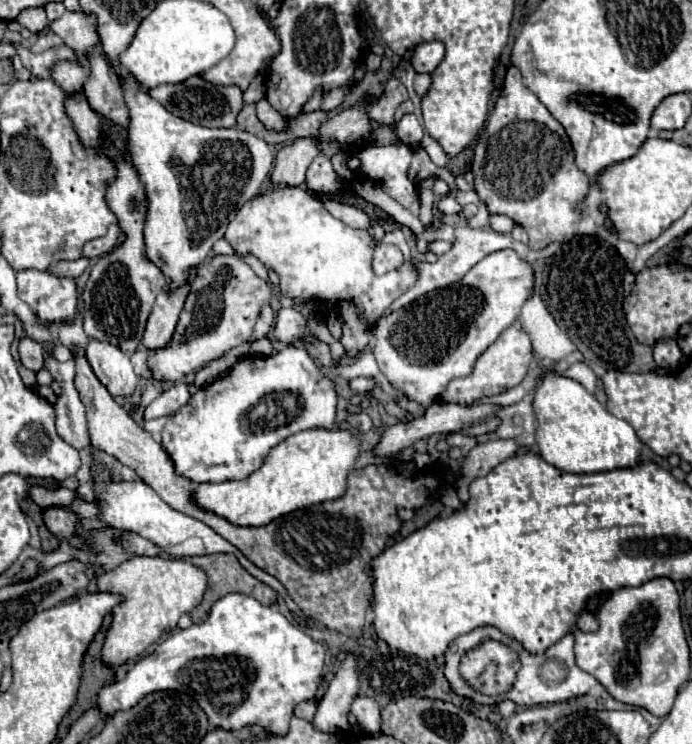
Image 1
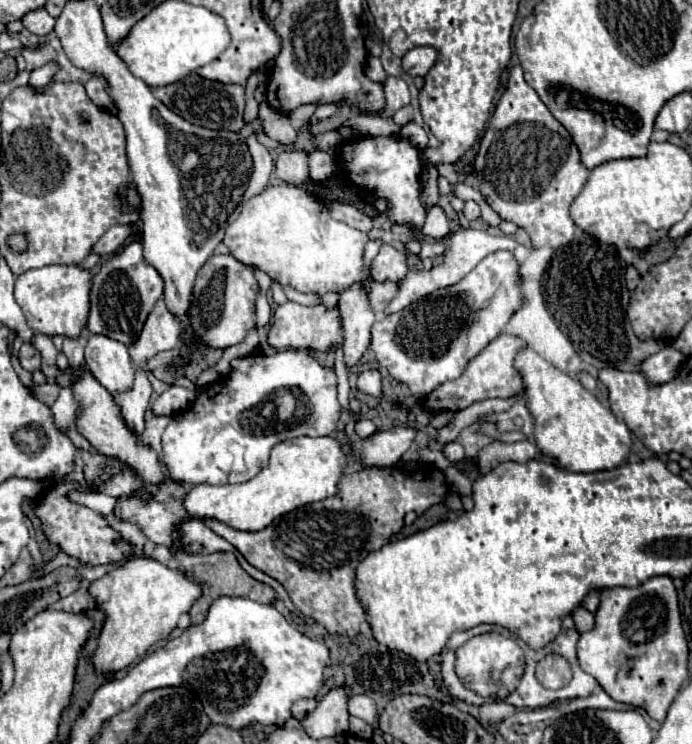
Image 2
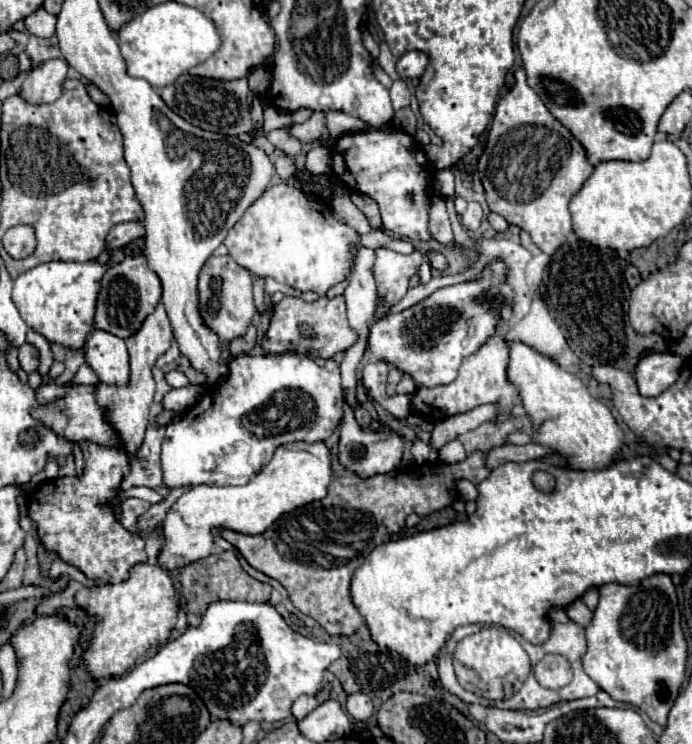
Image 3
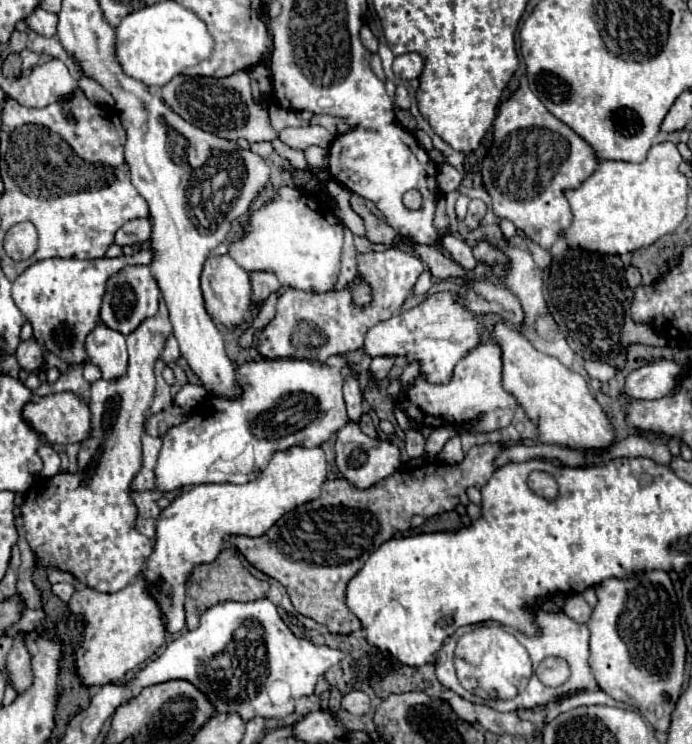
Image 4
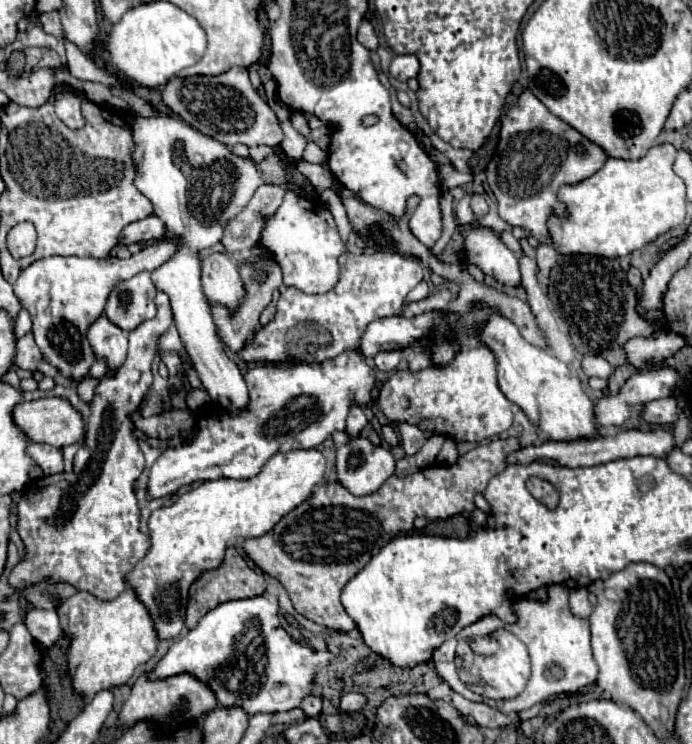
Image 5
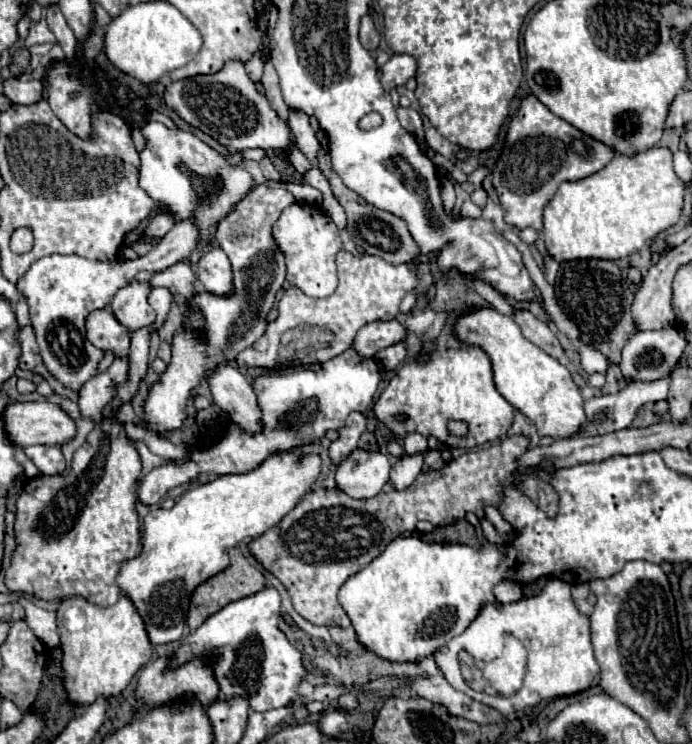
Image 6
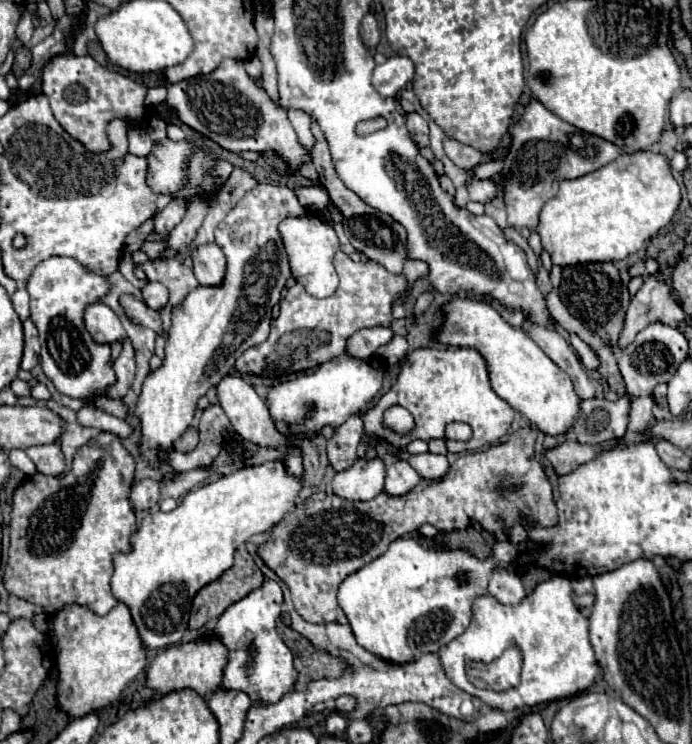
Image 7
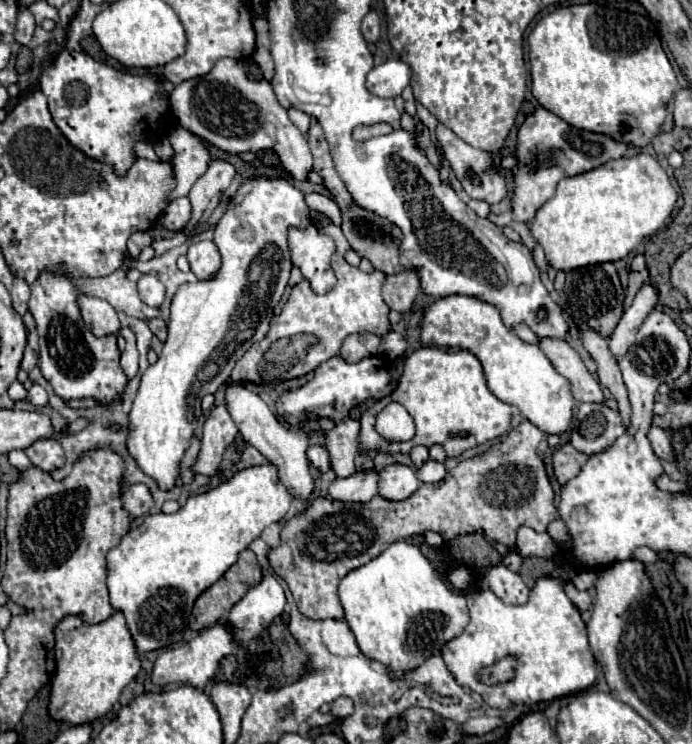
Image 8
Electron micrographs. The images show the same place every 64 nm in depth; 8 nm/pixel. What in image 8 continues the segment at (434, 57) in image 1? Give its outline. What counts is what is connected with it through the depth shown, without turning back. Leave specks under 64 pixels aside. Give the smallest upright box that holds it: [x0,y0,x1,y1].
[368,60,410,98]

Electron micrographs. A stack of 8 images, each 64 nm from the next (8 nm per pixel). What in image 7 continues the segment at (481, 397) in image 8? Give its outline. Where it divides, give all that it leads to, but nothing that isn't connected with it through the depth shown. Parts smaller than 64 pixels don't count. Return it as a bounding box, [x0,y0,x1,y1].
[364,321,514,452]

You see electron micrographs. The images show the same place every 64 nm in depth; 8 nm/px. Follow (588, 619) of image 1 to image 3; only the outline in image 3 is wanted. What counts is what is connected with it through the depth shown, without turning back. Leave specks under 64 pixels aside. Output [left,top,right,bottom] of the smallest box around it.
[566,600,592,628]

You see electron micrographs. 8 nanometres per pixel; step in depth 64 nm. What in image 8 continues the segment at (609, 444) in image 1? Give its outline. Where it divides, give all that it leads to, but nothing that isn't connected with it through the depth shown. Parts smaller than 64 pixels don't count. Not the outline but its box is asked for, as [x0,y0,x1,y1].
[422,294,576,434]

